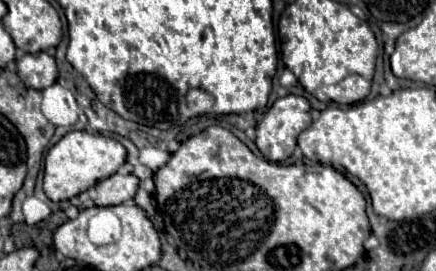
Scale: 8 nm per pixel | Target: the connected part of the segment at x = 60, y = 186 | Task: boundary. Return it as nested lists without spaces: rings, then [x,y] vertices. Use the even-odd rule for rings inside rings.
[[[69,131],[49,149],[45,157],[43,191],[51,201],[67,201],[77,197],[81,191],[87,191],[95,183],[113,175],[125,163],[125,157],[125,147],[111,137],[103,137],[99,133],[93,135],[89,131]]]

